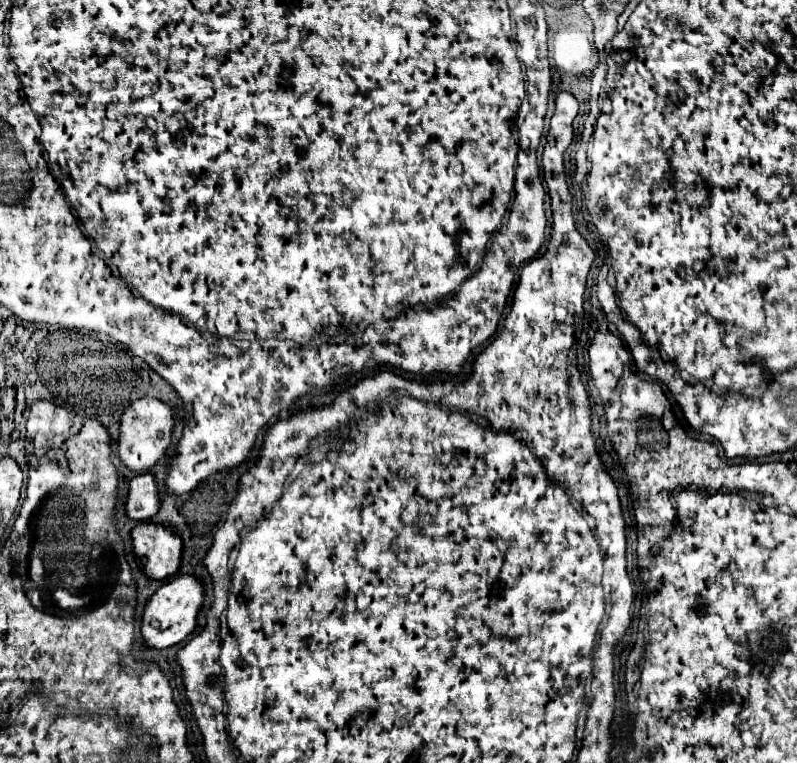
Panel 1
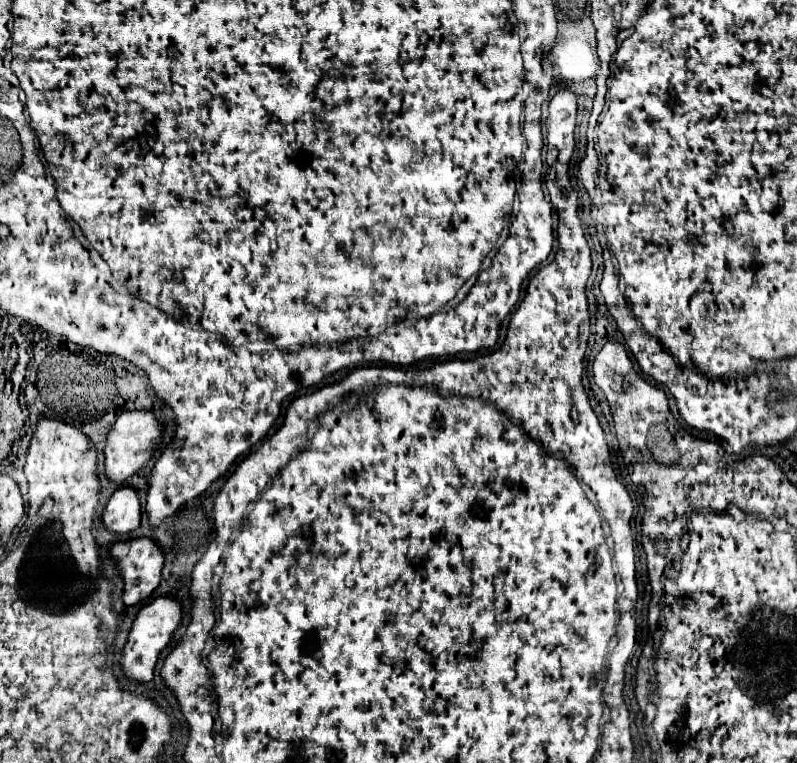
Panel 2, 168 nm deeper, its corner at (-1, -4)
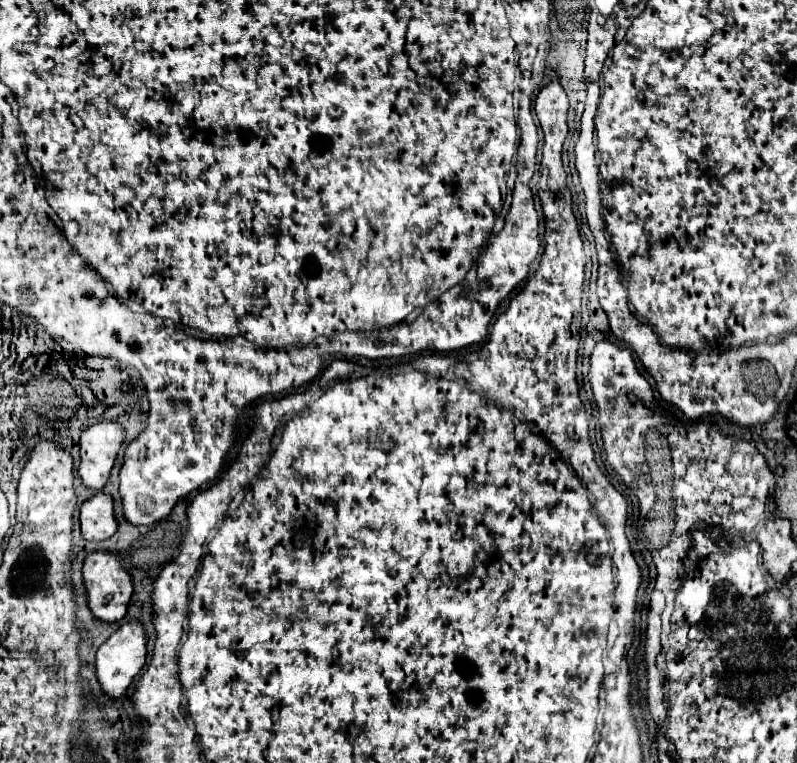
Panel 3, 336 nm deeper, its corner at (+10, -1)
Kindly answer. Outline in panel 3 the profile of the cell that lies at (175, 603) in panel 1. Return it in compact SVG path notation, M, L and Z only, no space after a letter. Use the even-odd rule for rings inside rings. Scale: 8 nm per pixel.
M130 620L124 622L100 648L96 654L96 676L98 682L102 684L102 690L112 696L124 696L130 682L134 680L134 676L142 670L146 662L146 630L144 624L140 620Z

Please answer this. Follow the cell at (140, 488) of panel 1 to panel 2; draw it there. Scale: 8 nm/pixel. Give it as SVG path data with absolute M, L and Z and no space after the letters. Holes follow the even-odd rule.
M119 487L111 495L107 507L103 509L101 521L105 529L111 533L125 535L125 533L135 531L141 523L141 507L139 507L139 497L135 489Z

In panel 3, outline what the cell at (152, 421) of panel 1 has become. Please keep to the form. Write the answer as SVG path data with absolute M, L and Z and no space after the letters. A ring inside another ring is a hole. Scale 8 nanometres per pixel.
M100 420L80 436L80 468L78 474L88 488L102 490L108 484L110 470L124 446L126 430L116 420Z

